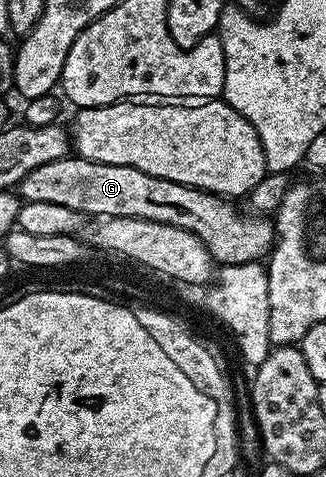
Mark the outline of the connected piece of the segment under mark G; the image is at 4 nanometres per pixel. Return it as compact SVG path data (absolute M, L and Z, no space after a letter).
M77 154L36 166L36 170L22 180L20 196L25 202L68 206L68 210L76 210L90 218L131 216L180 227L194 234L209 250L212 260L222 266L261 261L273 249L276 239L275 225L265 215L245 216L238 212L234 205L237 203L227 197L189 188L180 182L168 182L132 166L92 162Z

